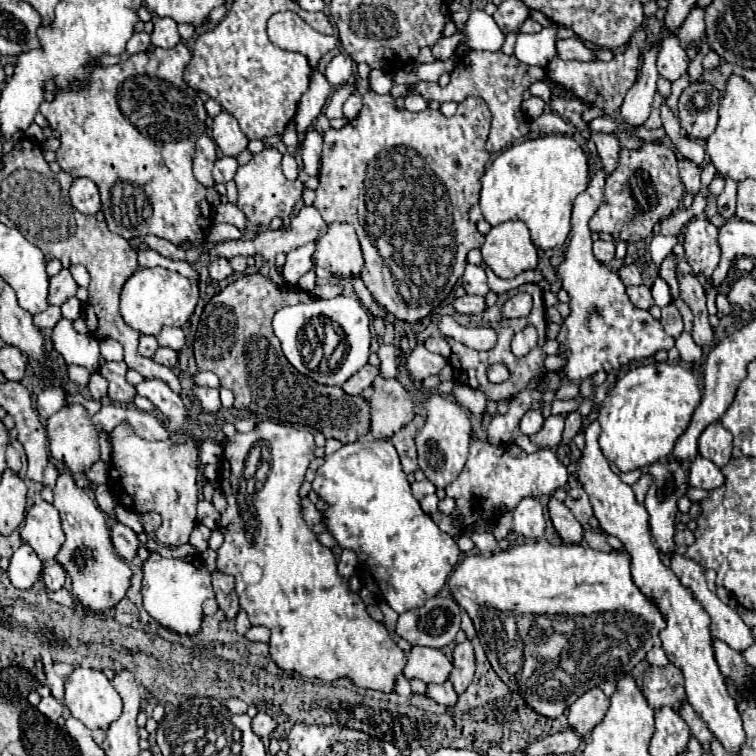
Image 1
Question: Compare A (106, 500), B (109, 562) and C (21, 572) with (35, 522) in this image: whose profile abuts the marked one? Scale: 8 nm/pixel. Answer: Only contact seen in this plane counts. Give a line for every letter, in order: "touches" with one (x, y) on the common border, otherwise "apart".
A: apart
B: touches (61, 526)
C: touches (34, 551)

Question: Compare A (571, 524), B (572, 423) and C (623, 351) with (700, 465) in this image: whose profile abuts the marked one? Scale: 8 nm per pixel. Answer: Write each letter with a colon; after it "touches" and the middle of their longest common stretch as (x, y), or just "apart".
A: apart
B: apart
C: apart

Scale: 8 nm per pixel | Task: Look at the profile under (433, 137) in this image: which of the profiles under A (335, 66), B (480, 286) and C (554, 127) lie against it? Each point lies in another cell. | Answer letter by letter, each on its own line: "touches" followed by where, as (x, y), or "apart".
A: apart
B: touches (463, 271)
C: apart

